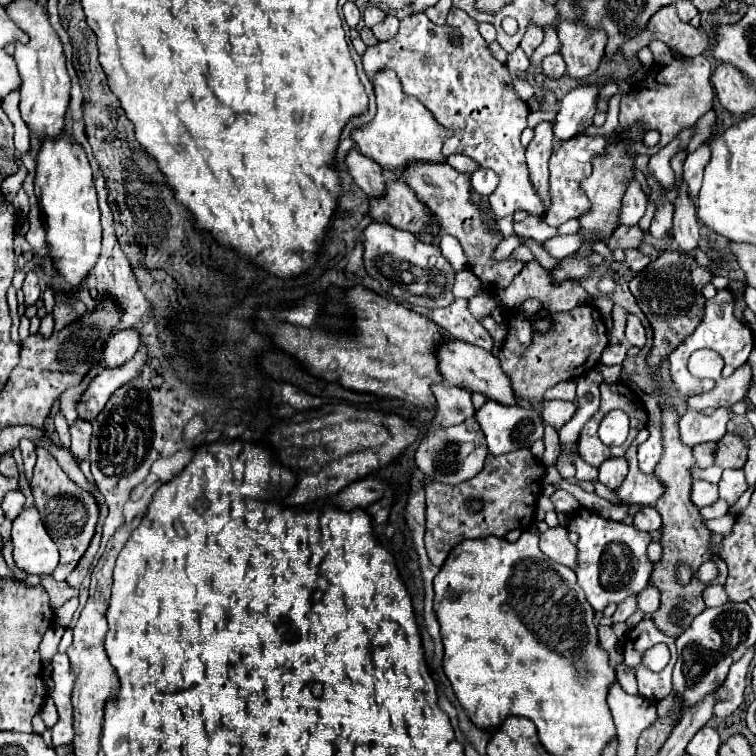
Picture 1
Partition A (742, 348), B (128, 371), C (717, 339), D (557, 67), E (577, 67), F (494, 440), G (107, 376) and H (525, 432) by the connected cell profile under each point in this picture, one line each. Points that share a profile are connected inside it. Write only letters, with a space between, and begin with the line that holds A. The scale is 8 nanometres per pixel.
A C
B G
D
E
F H

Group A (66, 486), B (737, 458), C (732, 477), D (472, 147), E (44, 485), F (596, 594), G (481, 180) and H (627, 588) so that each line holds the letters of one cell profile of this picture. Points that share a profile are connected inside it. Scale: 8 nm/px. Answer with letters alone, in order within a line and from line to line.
A E
B
C
D
F H
G

